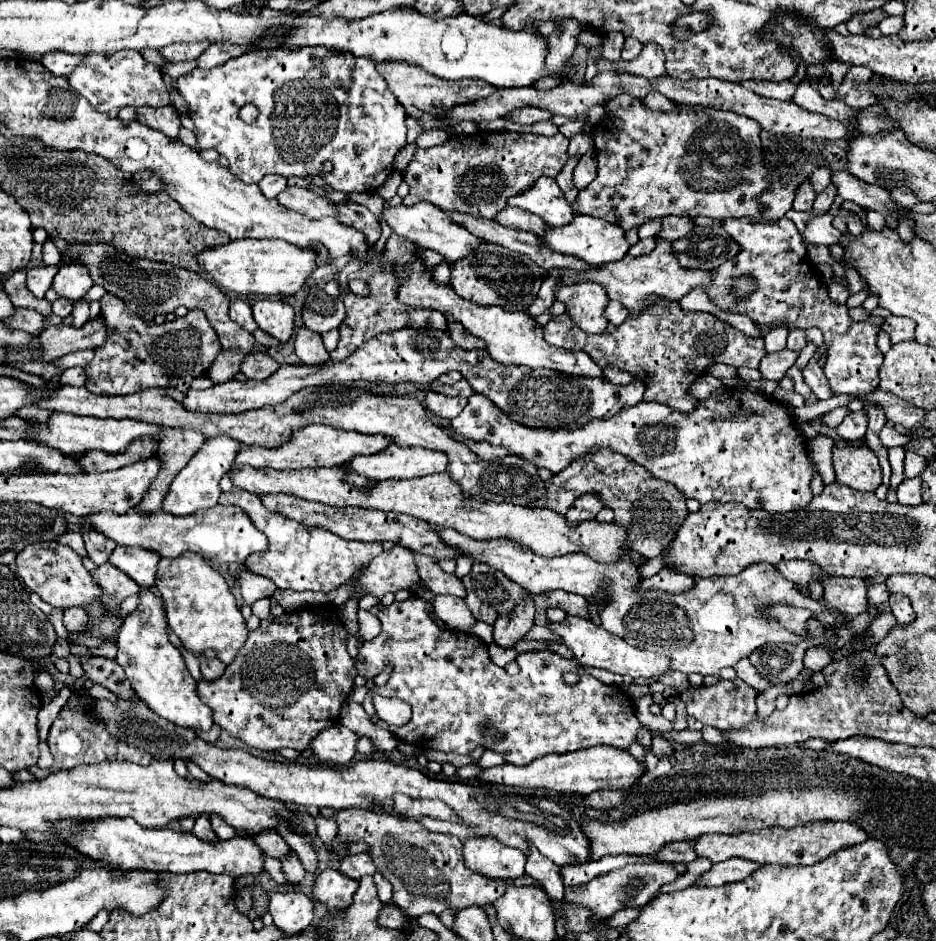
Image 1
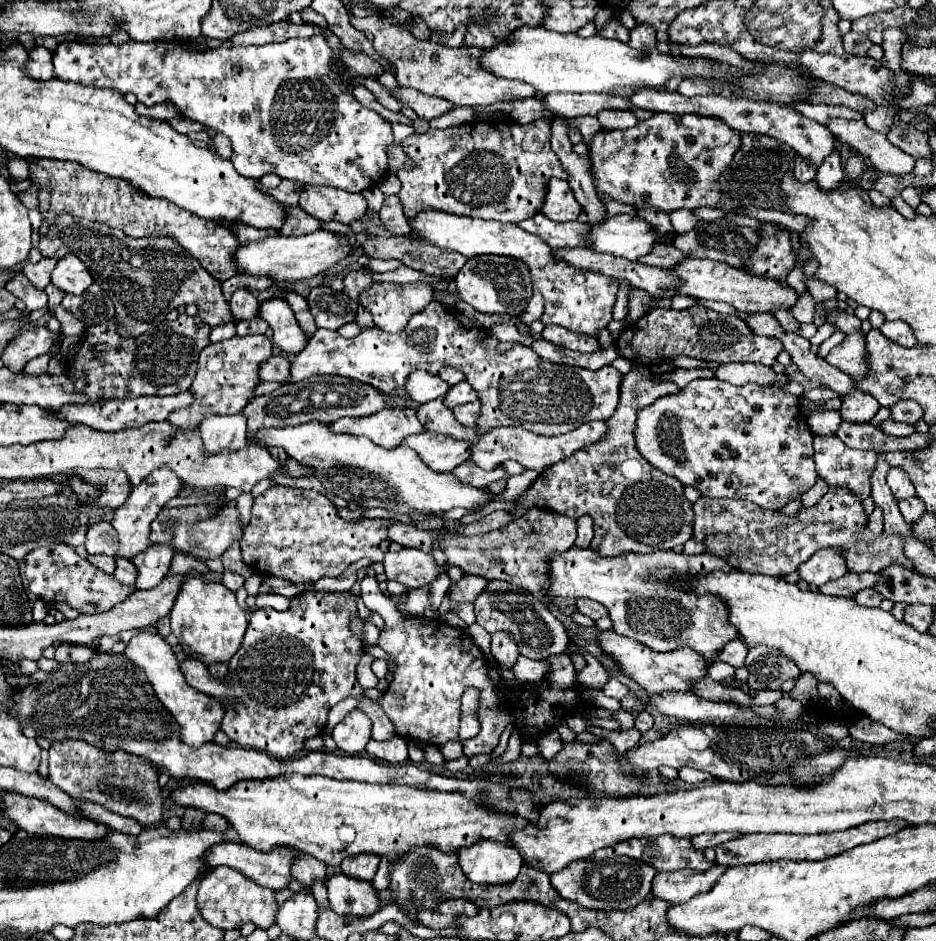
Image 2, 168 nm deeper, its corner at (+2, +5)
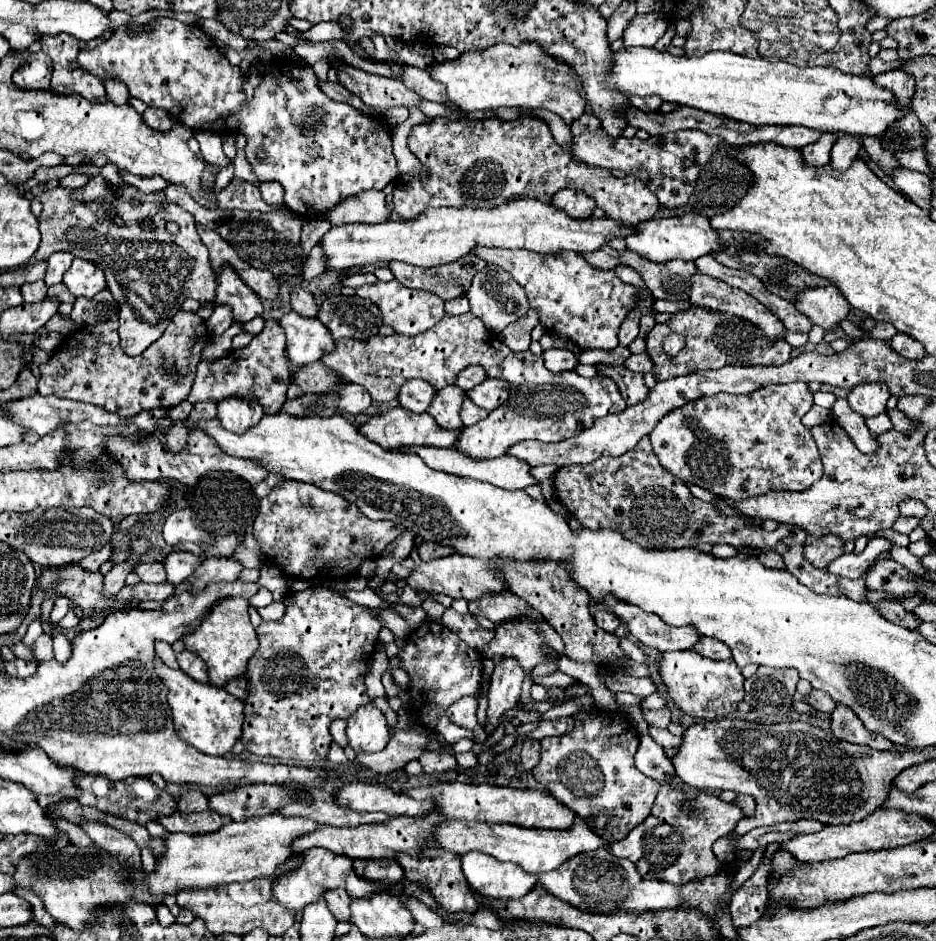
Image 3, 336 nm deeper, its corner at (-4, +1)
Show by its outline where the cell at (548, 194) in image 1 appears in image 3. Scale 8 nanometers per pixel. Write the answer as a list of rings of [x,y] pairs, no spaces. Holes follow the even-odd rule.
[[[572,188],[556,192],[552,198],[552,204],[566,210],[572,218],[590,218],[592,210],[596,208],[596,202],[592,198],[588,198],[584,192],[576,192]]]

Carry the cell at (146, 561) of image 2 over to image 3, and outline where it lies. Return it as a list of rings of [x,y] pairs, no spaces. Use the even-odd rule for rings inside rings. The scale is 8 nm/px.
[[[170,552],[168,558],[164,560],[168,582],[176,586],[176,584],[192,578],[196,566],[200,566],[202,562],[204,562],[204,558],[196,556],[192,552]]]

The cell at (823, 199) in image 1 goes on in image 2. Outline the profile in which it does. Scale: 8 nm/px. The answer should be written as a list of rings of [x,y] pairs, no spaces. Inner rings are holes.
[[[834,150],[824,162],[822,166],[818,168],[818,174],[816,174],[816,184],[822,192],[830,192],[830,190],[836,190],[840,180],[844,178],[844,172],[842,172],[842,166],[840,166],[840,156],[838,152]]]

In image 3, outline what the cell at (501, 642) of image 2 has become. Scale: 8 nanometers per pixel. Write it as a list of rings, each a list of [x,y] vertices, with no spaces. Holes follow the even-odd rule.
[[[504,658],[500,664],[496,664],[488,688],[488,710],[486,710],[488,720],[484,726],[484,732],[488,736],[496,732],[504,712],[520,704],[520,690],[522,690],[524,676],[526,674],[516,658]]]

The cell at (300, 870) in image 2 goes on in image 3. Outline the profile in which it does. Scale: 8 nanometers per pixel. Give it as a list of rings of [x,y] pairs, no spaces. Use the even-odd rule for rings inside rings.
[[[344,888],[326,892],[326,894],[324,894],[324,900],[328,902],[328,908],[330,908],[332,914],[336,916],[336,920],[348,922],[348,918],[350,918],[350,898],[348,898],[348,894],[344,892]]]

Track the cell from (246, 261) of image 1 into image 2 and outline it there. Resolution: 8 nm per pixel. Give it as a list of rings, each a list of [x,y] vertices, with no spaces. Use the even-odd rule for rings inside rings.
[[[316,230],[314,234],[298,236],[298,238],[276,234],[262,238],[258,242],[248,242],[244,246],[238,246],[238,250],[234,250],[234,264],[240,274],[294,284],[300,280],[308,280],[324,272],[326,268],[334,266],[342,258],[346,258],[350,254],[350,246],[352,242],[344,242],[326,230]]]

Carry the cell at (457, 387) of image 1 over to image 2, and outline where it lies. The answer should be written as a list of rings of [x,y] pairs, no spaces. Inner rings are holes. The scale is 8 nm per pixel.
[[[416,370],[406,380],[406,392],[418,404],[442,398],[448,390],[450,386],[438,374],[430,374],[426,370]]]

